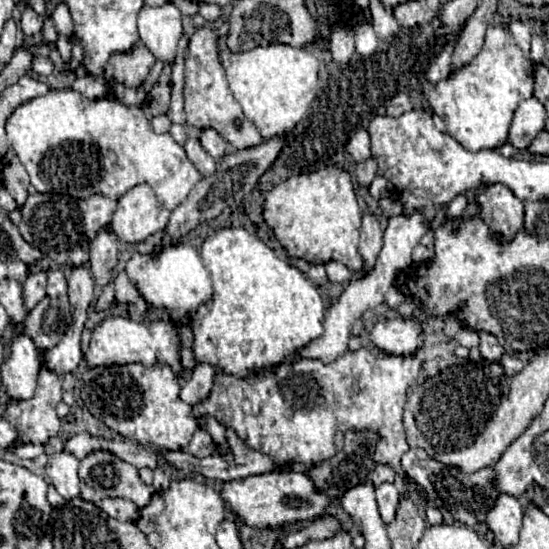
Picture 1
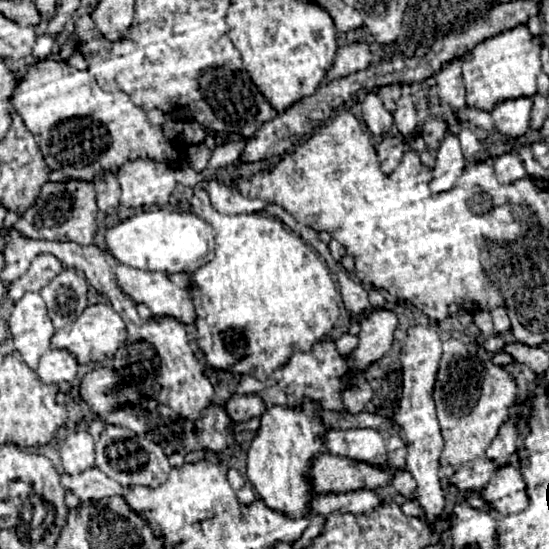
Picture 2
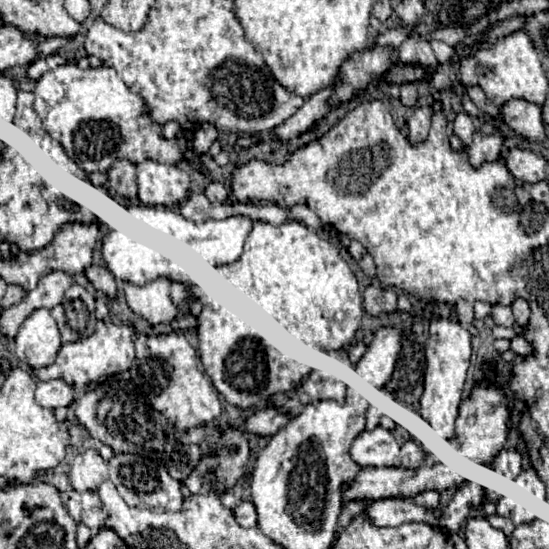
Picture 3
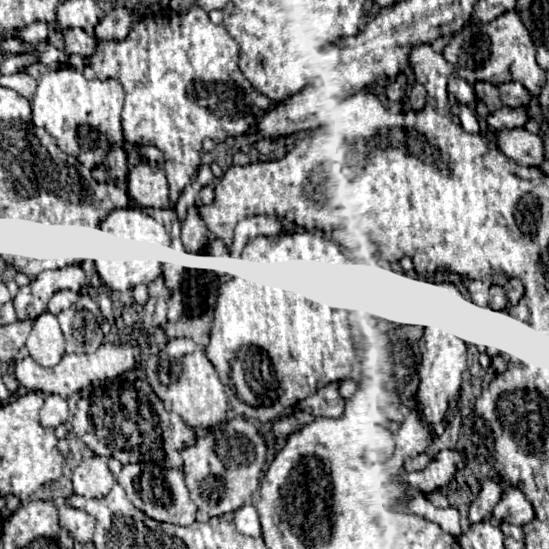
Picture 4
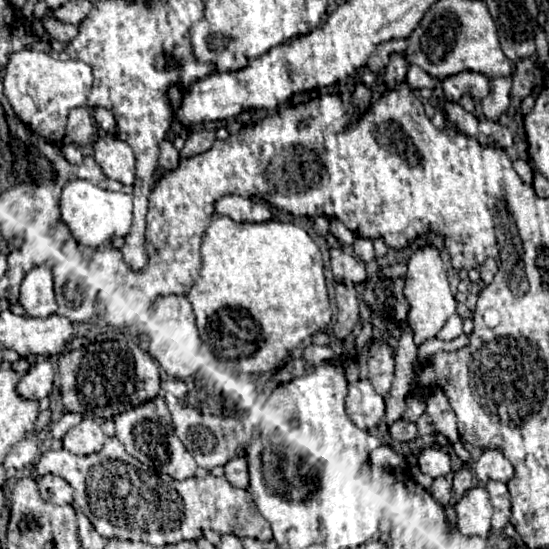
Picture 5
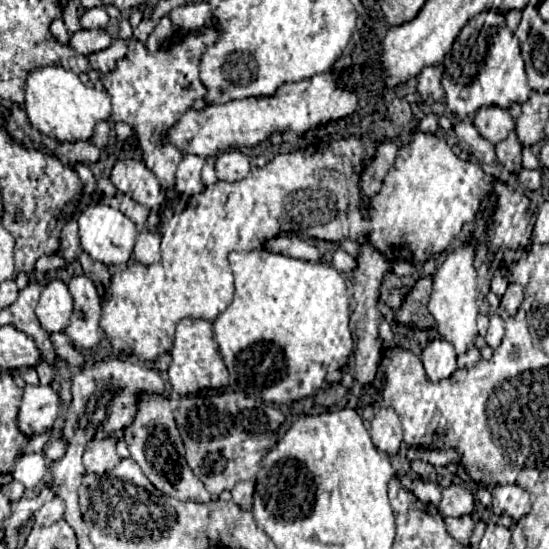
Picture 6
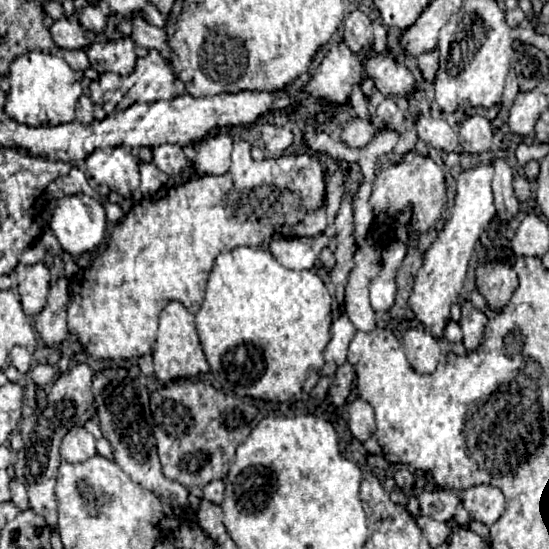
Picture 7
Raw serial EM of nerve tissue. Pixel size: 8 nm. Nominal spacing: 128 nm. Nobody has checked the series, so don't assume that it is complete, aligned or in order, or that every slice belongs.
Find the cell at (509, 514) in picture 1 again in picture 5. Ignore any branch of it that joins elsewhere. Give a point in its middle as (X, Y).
(494, 467)

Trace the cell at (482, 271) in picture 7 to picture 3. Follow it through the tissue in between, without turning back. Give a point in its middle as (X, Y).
(520, 309)

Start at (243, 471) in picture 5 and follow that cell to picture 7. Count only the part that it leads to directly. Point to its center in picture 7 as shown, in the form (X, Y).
(214, 492)

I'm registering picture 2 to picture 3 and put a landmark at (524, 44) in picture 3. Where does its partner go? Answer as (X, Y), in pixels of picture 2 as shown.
(505, 43)

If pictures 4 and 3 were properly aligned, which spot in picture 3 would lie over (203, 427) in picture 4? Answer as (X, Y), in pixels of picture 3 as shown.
(195, 420)

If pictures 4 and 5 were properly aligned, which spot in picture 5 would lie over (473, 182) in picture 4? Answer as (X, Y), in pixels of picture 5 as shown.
(444, 173)

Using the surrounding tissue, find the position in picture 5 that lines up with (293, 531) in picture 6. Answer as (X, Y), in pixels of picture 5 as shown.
(284, 508)

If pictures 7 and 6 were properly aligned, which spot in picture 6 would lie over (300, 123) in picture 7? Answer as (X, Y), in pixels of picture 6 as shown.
(314, 125)

